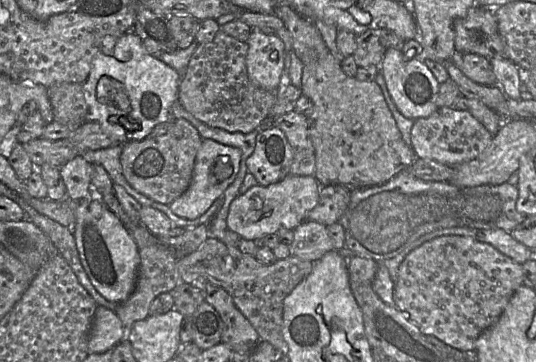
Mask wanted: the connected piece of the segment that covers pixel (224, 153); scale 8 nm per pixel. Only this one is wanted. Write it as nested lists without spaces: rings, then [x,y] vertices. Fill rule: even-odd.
[[[203,139],[202,145],[198,150],[193,176],[188,189],[169,206],[171,210],[178,216],[186,219],[196,219],[204,214],[214,203],[214,201],[223,196],[225,190],[236,179],[241,165],[242,152],[239,148],[218,143],[212,139]]]

